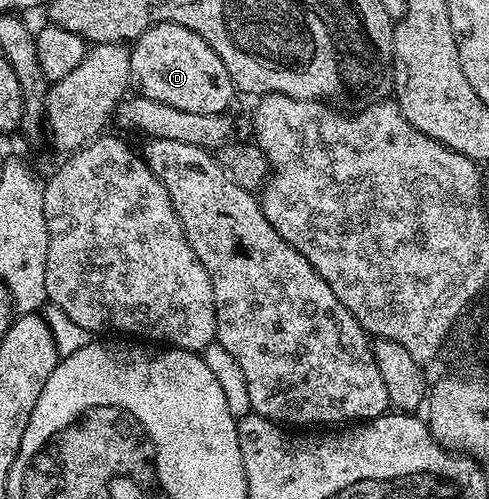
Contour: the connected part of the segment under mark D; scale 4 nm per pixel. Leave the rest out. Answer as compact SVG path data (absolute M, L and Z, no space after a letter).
M154 24L131 43L128 59L131 81L145 98L158 100L158 104L170 104L170 108L182 108L182 112L222 114L229 109L234 87L226 64L218 60L218 52L214 52L198 32L182 28L182 24Z

